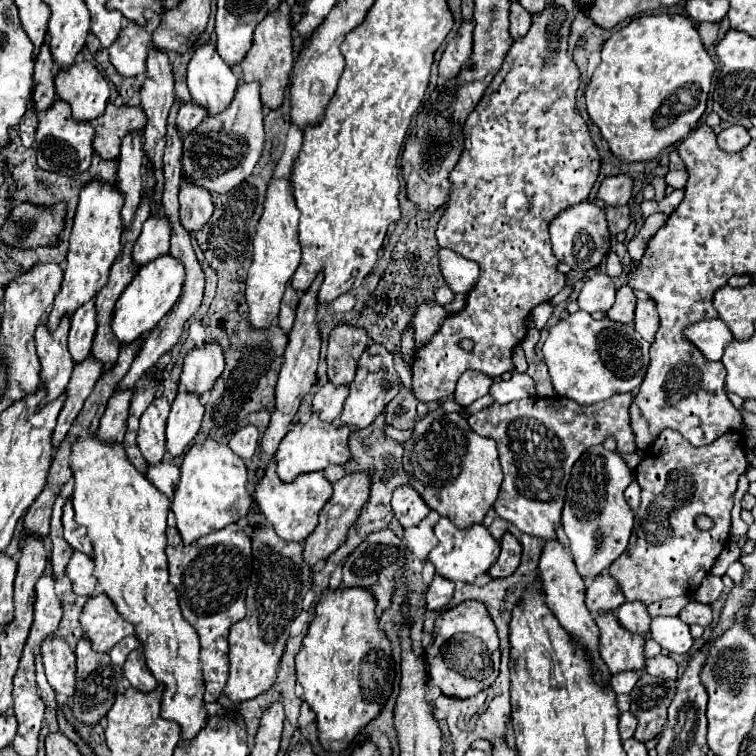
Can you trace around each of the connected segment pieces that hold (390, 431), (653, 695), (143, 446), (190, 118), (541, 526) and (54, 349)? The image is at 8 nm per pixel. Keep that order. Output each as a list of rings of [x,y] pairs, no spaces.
[[[387,425],[385,428],[385,434],[389,438],[392,438],[397,442],[403,444],[405,443],[405,441],[407,441],[407,439],[411,438],[412,430],[403,431],[403,430],[396,429],[391,425]]]
[[[641,675],[631,691],[631,713],[637,717],[635,739],[649,741],[667,725],[667,707],[675,697],[675,681]]]
[[[157,397],[141,415],[137,445],[149,465],[157,465],[165,455],[165,421],[171,405],[165,397]]]
[[[189,101],[189,103],[183,103],[183,105],[181,105],[179,115],[177,115],[177,125],[179,125],[181,133],[187,135],[187,133],[193,131],[205,117],[207,117],[205,109],[201,109],[201,105]]]
[[[621,393],[615,397],[609,397],[595,405],[577,405],[575,401],[569,401],[567,397],[529,397],[521,401],[513,401],[507,405],[493,403],[491,407],[475,413],[469,417],[469,427],[479,433],[481,437],[491,437],[497,443],[501,469],[503,469],[503,483],[497,495],[497,501],[493,503],[493,509],[499,517],[519,527],[523,533],[529,533],[533,537],[541,539],[555,539],[555,527],[561,525],[561,511],[563,511],[563,499],[565,499],[565,485],[569,481],[569,469],[573,463],[581,457],[581,453],[591,447],[591,443],[603,443],[603,435],[615,435],[617,449],[621,453],[633,453],[635,441],[633,431],[629,427],[629,405],[633,395]]]
[[[69,317],[61,321],[57,331],[49,333],[45,327],[45,321],[39,323],[35,333],[35,349],[41,363],[41,385],[45,387],[47,395],[41,405],[57,399],[65,393],[65,387],[69,383],[73,361],[67,351],[67,331],[69,331]]]

